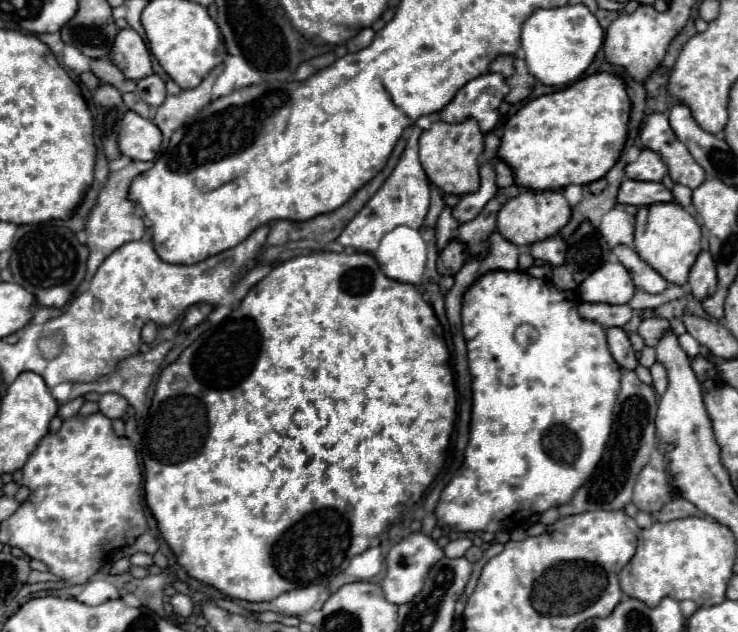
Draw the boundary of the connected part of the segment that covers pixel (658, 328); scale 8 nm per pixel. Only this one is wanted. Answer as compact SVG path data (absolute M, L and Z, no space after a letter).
M655 317L655 319L643 319L641 325L637 327L637 333L643 337L645 345L655 347L659 337L669 329L669 321L663 317Z

